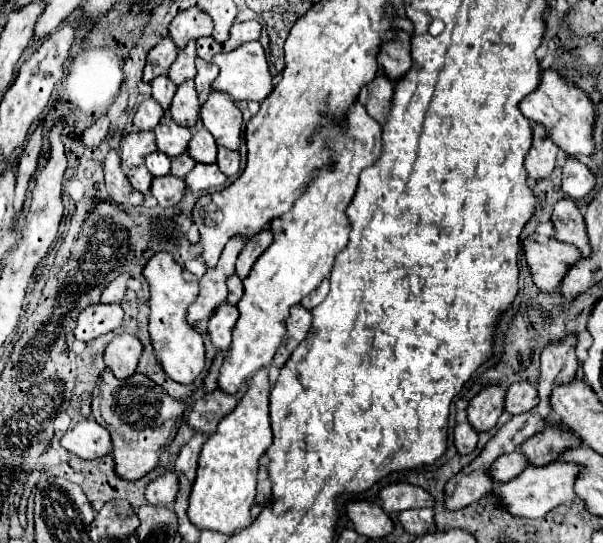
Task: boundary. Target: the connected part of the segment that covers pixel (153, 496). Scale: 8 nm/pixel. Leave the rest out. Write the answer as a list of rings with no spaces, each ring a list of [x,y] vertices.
[[[165,472],[161,474],[157,480],[153,480],[147,490],[145,490],[145,498],[147,502],[153,506],[167,506],[171,508],[173,502],[175,502],[175,496],[177,496],[177,476],[175,472]]]

